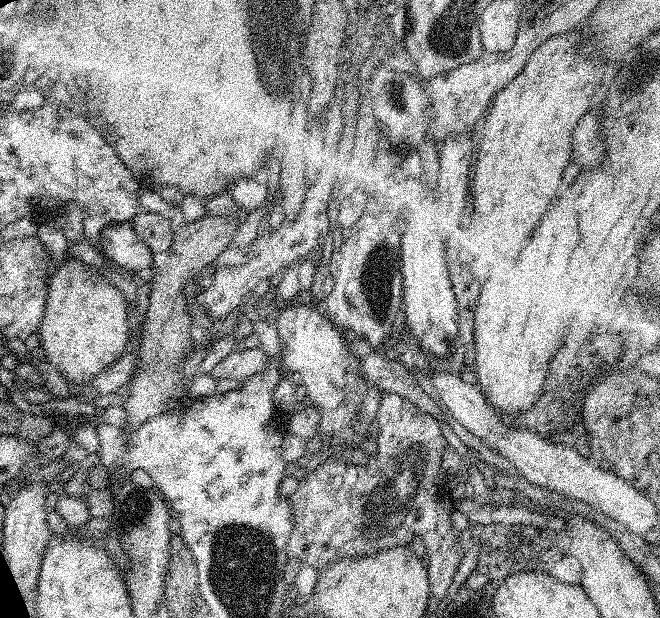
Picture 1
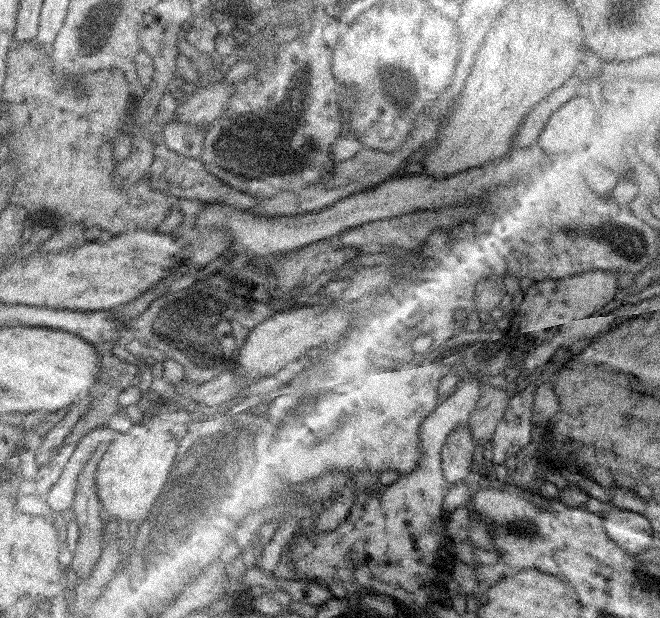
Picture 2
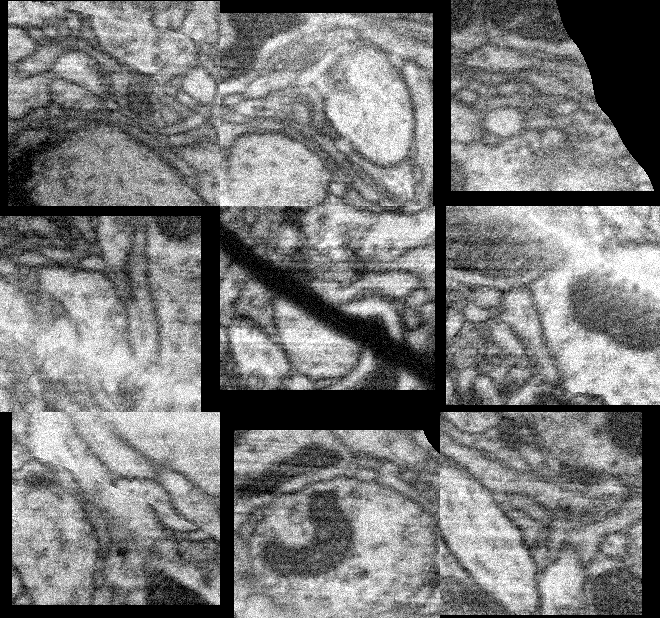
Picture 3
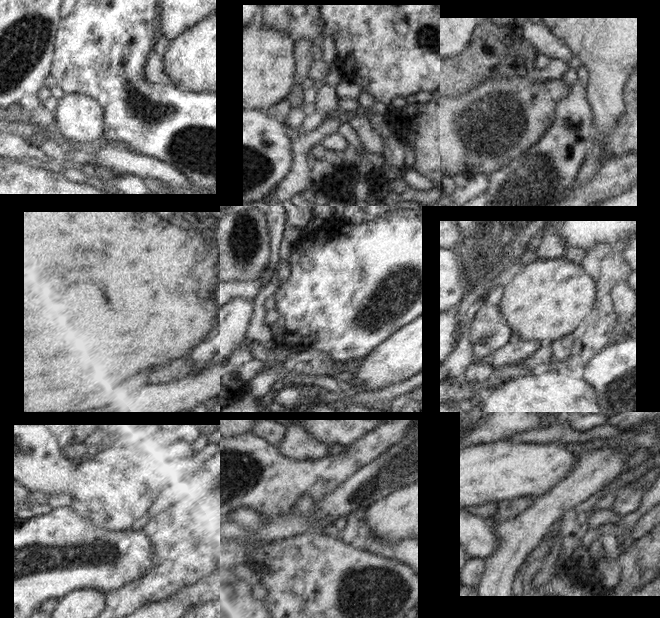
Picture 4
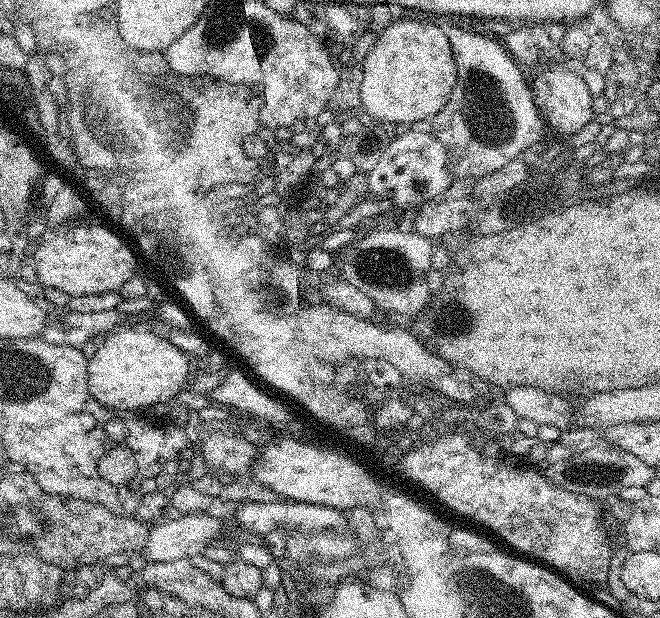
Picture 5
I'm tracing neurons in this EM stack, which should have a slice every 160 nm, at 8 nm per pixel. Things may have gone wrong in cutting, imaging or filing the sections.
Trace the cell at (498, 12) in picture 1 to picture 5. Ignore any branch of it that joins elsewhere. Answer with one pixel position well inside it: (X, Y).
(646, 573)

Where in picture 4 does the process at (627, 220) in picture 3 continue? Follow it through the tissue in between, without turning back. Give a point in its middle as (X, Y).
(513, 352)

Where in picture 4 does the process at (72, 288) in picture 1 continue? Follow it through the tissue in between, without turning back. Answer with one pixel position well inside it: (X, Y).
(253, 68)

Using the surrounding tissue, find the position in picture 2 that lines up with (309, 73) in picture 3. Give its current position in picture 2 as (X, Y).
(0, 416)

